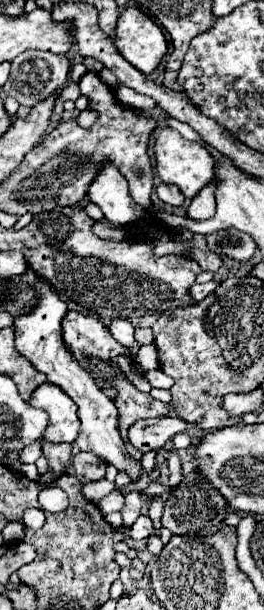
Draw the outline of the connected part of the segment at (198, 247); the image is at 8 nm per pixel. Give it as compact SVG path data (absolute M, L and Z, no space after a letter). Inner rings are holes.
M194 234L194 238L190 240L190 244L192 244L192 256L194 256L194 260L200 264L202 270L216 272L216 270L222 266L222 258L220 258L218 254L214 254L214 252L208 250L204 236Z

